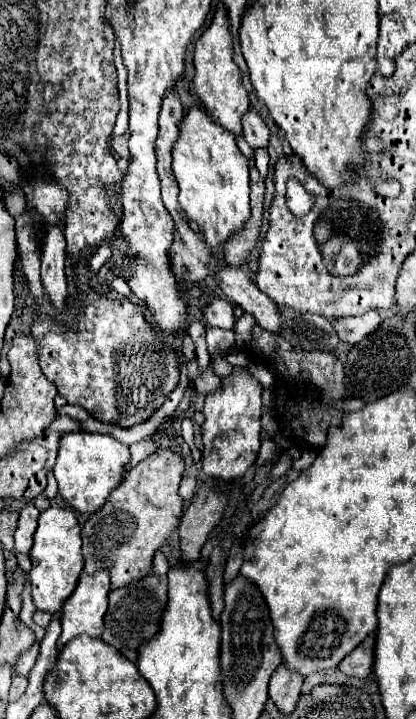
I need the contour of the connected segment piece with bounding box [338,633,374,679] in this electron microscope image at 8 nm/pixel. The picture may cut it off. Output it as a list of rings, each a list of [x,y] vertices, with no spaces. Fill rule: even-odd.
[[[374,633],[368,635],[364,639],[364,643],[360,643],[360,647],[356,647],[350,655],[346,655],[338,669],[344,673],[344,675],[350,675],[350,677],[360,677],[364,679],[366,675],[370,675],[372,671],[372,661],[374,661]]]

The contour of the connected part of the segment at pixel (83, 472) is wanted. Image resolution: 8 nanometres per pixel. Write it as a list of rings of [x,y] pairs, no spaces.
[[[76,431],[60,439],[60,451],[52,471],[58,481],[58,493],[62,495],[62,499],[74,511],[82,515],[92,515],[104,505],[110,491],[122,483],[128,463],[130,463],[130,449],[124,443],[116,441],[110,435]]]

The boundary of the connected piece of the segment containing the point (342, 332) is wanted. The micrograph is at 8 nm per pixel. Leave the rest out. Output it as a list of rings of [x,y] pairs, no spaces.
[[[368,311],[368,313],[360,315],[360,317],[334,319],[332,325],[336,327],[342,341],[346,341],[350,345],[356,345],[382,325],[382,317],[376,311]]]

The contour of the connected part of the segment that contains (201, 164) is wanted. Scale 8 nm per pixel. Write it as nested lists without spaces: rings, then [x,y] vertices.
[[[194,105],[182,119],[180,139],[172,151],[174,155],[174,175],[180,187],[180,207],[184,215],[198,223],[206,247],[216,249],[236,235],[250,217],[248,205],[248,159],[240,153],[236,145],[236,135],[228,129],[212,123],[204,107]]]

